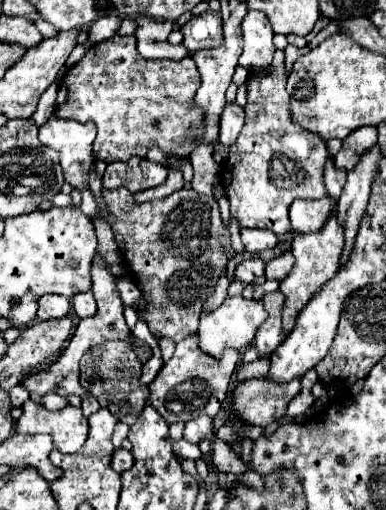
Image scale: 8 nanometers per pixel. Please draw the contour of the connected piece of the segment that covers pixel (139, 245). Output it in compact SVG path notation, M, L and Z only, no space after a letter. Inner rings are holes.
M115 188L115 190L101 190L103 206L97 206L97 216L109 222L115 242L119 246L119 252L123 254L129 270L133 272L133 280L137 278L137 286L143 292L143 298L147 302L145 310L139 312L139 318L143 318L157 338L171 338L173 342L181 342L189 334L197 332L199 316L203 310L203 302L211 296L211 290L215 288L215 282L219 280L219 274L223 272L227 260L227 248L221 244L229 238L229 230L221 222L217 200L211 196L201 196L195 190L183 188L175 194L163 198L163 200L149 200L149 202L135 202L133 194L127 188Z

